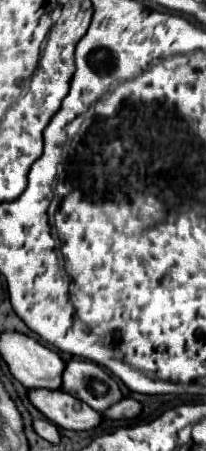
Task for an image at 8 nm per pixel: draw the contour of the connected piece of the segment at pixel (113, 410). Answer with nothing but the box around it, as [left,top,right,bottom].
[102,399,140,419]

